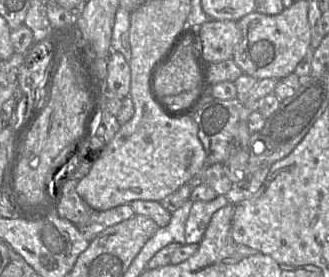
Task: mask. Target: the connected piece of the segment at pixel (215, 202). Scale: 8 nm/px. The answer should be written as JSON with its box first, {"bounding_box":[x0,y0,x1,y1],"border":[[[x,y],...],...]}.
{"bounding_box":[185,196,229,244],"border":[[[217,196],[211,201],[193,202],[185,225],[185,242],[199,244],[212,215],[227,204],[229,203],[225,196]]]}

